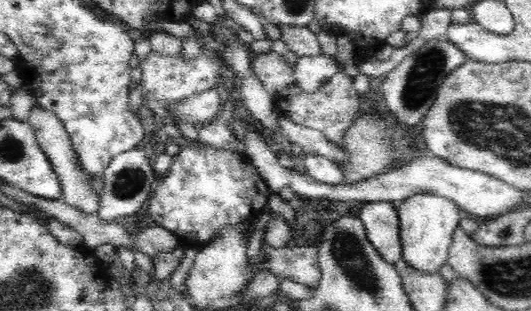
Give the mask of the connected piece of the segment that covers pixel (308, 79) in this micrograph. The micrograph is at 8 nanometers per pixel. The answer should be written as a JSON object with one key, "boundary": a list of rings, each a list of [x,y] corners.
{"boundary":[[[303,56],[298,58],[294,67],[295,86],[307,93],[314,93],[340,71],[344,71],[343,67],[334,57]]]}

